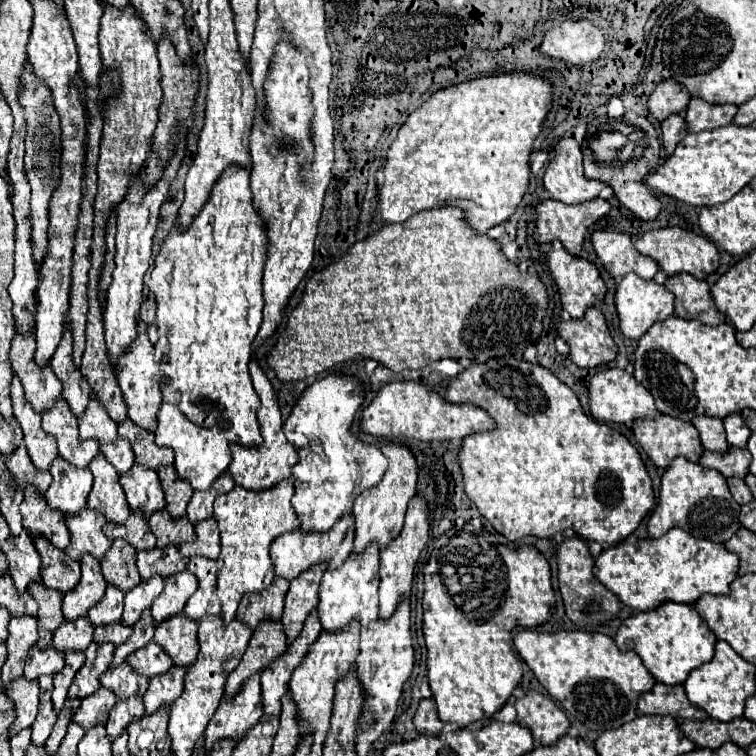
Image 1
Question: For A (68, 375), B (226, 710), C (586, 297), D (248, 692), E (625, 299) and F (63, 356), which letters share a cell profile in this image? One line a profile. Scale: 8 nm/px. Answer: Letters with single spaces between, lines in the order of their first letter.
A F
B D
C
E

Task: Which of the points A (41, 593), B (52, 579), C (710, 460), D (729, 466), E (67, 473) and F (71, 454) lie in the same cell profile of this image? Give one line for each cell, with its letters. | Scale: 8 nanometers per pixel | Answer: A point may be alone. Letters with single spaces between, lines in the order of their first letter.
A
B
C D
E
F

